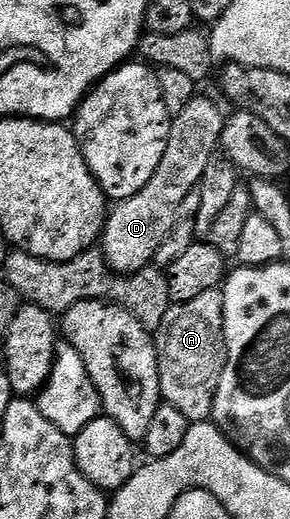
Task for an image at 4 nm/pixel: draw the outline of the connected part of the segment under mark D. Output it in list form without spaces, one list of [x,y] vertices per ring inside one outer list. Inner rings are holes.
[[[204,94],[194,96],[184,110],[179,110],[179,114],[172,117],[167,150],[163,150],[159,170],[155,170],[151,182],[147,182],[139,194],[116,201],[108,213],[99,244],[113,271],[132,276],[156,261],[159,246],[163,246],[163,242],[173,233],[183,202],[194,195],[203,178],[203,170],[207,170],[207,162],[213,160],[221,147],[226,119],[226,113],[221,113],[220,106]]]

